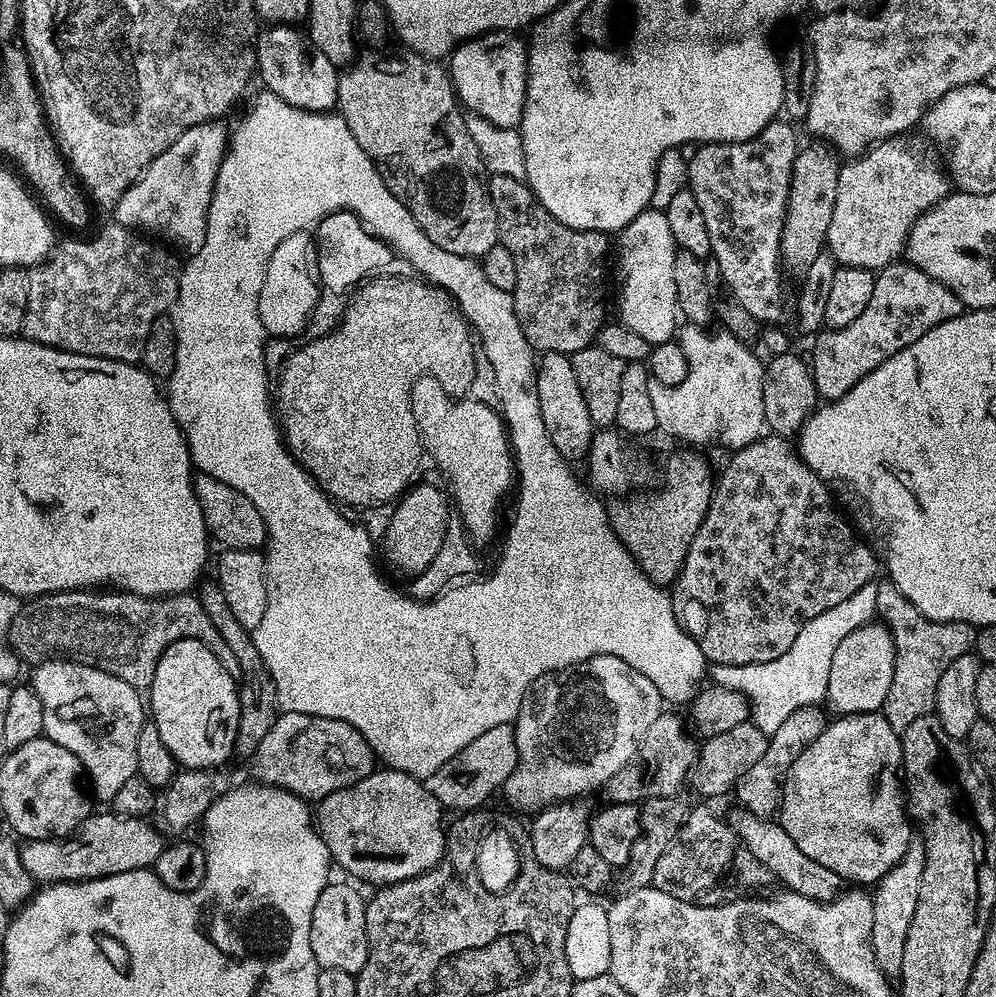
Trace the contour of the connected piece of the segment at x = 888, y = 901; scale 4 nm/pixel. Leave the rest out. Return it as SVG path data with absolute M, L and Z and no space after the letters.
M913 838L906 854L897 864L877 880L871 889L874 926L872 927L872 949L878 966L889 978L899 977L902 970L902 954L906 951L906 934L910 922L914 922L914 909L918 906L918 890L922 890L922 870L926 870L926 850L924 841Z

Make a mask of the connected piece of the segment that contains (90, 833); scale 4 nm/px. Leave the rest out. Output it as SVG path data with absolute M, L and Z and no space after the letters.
M105 810L101 816L89 815L82 825L84 840L24 840L20 846L22 866L41 885L67 884L73 880L97 880L99 876L122 874L139 868L151 869L166 847L166 840L147 819L117 816Z

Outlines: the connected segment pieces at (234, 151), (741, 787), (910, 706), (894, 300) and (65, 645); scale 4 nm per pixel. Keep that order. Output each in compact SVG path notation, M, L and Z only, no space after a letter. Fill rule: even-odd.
M260 90L260 93L258 93L258 94L257 94L257 96L256 96L256 97L254 97L254 98L253 98L253 100L252 100L252 109L250 109L250 110L249 110L249 112L248 112L248 113L246 113L246 114L245 114L245 116L244 116L244 117L242 117L242 118L241 118L241 120L240 120L240 125L238 125L238 126L237 126L237 128L236 128L236 129L235 129L235 128L234 128L234 127L233 127L233 128L232 128L232 129L231 129L231 132L230 132L230 139L229 139L229 142L228 142L228 146L227 146L227 149L226 149L226 151L225 151L225 154L224 154L224 157L223 157L223 158L222 158L222 162L221 162L221 163L220 163L220 169L219 169L219 170L218 170L218 178L217 178L217 179L216 179L216 181L215 181L215 182L214 182L214 194L213 194L213 195L212 195L212 201L211 201L211 202L210 202L210 206L209 206L209 207L208 207L208 225L207 225L207 226L206 226L206 242L202 242L202 250L198 250L198 251L197 251L197 252L193 252L193 253L191 253L191 255L189 255L189 256L188 256L188 257L187 257L187 260L188 260L188 265L186 265L186 266L185 266L185 265L183 265L183 267L181 267L181 268L180 268L180 285L179 285L179 286L178 286L178 294L177 294L177 295L176 295L176 303L175 303L175 304L173 304L173 305L172 305L172 307L171 307L171 309L170 309L170 319L171 319L171 322L172 322L172 325L173 325L173 326L174 326L174 330L175 330L175 331L176 331L176 361L175 361L175 362L174 362L174 370L173 370L173 371L172 371L172 374L171 374L171 376L169 376L169 377L167 377L167 380L166 380L166 399L167 399L167 401L168 401L168 405L170 405L170 407L171 407L171 408L172 408L172 412L173 412L173 414L174 414L174 415L176 415L176 421L178 421L178 423L179 423L179 424L180 424L180 428L181 428L181 429L182 429L182 430L183 430L183 432L184 432L184 439L185 439L185 440L187 440L187 442L188 442L188 453L190 453L190 455L192 455L192 463L193 463L193 465L195 465L195 467L196 467L196 468L197 468L197 469L199 469L199 471L200 471L200 472L201 472L201 473L204 473L204 474L205 474L205 475L208 475L208 476L213 476L213 477L214 477L214 478L218 478L218 479L219 479L219 480L221 480L221 481L222 481L222 482L226 482L226 486L234 486L234 490L238 490L238 491L239 491L239 492L241 492L241 493L242 493L242 494L246 494L246 498L250 498L250 502L254 502L254 506L258 506L258 514L262 514L262 518L263 518L263 519L264 519L264 521L265 521L265 522L266 522L266 526L267 526L267 527L268 527L268 538L267 538L267 541L266 541L266 559L267 559L267 562L268 562L268 573L267 573L267 574L266 574L266 586L267 586L267 587L268 587L268 605L267 605L267 606L266 606L266 614L265 614L265 615L264 615L264 617L263 617L263 618L262 618L262 622L258 622L258 626L257 626L257 627L256 627L256 629L254 629L254 631L253 631L253 632L252 632L252 640L253 640L253 642L255 642L255 644L256 644L256 645L257 645L257 646L258 646L258 652L259 652L259 653L260 653L260 654L262 654L262 658L263 658L263 659L264 659L264 664L265 664L265 665L266 665L266 666L267 666L267 667L268 667L268 672L269 672L269 673L270 673L270 675L271 675L271 676L272 676L272 680L273 680L273 681L274 681L274 682L275 682L275 684L276 684L276 695L277 695L277 697L278 697L278 704L279 704L279 707L280 707L280 708L281 708L281 709L283 709L283 711L286 711L286 712L297 712L297 713L298 713L298 714L310 714L310 715L311 715L311 716L317 716L317 717L318 717L318 718L334 718L334 719L335 719L335 720L341 720L341 721L342 721L342 722L346 722L346 723L347 723L347 724L349 724L349 725L350 725L350 726L354 726L354 730L358 730L358 731L359 731L359 732L360 732L360 733L361 733L361 734L362 734L362 738L366 738L366 742L367 742L367 743L368 743L368 744L369 744L369 746L370 746L370 747L371 747L371 748L372 748L372 750L373 750L373 752L375 752L375 753L376 753L376 755L377 755L377 757L379 757L379 759L380 759L380 760L381 760L381 761L383 761L383 763L384 763L384 764L385 764L385 765L387 765L387 767L389 767L389 768L393 768L393 769L394 769L394 770L398 770L398 771L399 771L399 772L405 772L405 773L406 773L406 774L410 774L410 775L411 775L411 776L415 776L415 777L416 777L416 779L417 779L417 780L419 780L419 781L421 781L421 782L424 782L424 781L427 781L427 779L428 779L428 777L429 777L429 776L433 776L433 775L434 775L434 774L435 774L435 772L437 772L437 771L438 771L438 770L442 770L442 766L446 766L446 762L450 762L450 761L451 761L451 760L452 760L452 759L453 759L453 758L455 758L455 757L456 757L456 756L457 756L457 754L458 754L458 753L460 753L460 752L461 752L461 751L462 751L462 750L466 750L466 746L470 746L470 742L474 742L474 740L475 740L475 739L476 739L476 738L479 738L479 737L481 737L481 735L482 735L482 734L486 734L486 730L494 730L494 726L502 726L502 725L503 725L503 724L512 724L512 723L513 723L513 721L515 721L515 718L516 718L516 715L517 715L517 714L518 714L518 710L519 710L519 709L520 709L520 707L521 707L521 706L522 706L522 702L523 702L523 701L524 701L524 695L526 695L526 694L527 694L527 692L528 692L528 690L529 690L529 688L531 688L531 687L532 687L532 685L533 685L533 684L535 684L535 683L536 683L536 681L537 681L537 680L539 680L539 679L540 679L540 677L542 677L542 676L547 676L547 675L549 675L549 674L551 674L551 673L553 673L553 672L562 672L562 671L565 671L565 670L567 670L567 669L569 669L569 668L571 668L571 667L572 667L572 665L574 665L574 664L580 664L580 663L582 663L582 662L583 662L583 661L584 661L584 660L589 660L589 659L590 659L590 658L594 658L594 657L595 657L595 656L617 656L617 657L618 657L618 658L622 658L622 659L623 659L623 660L625 660L625 662L626 662L626 663L627 663L627 664L629 664L629 665L630 665L630 666L634 666L634 670L638 670L638 674L646 674L646 678L650 678L650 682L654 682L654 686L658 686L658 690L659 690L659 691L660 691L660 694L661 694L661 697L663 697L663 699L664 699L664 700L665 700L665 701L668 701L668 700L673 700L673 702L674 702L674 703L676 703L676 704L684 704L684 703L685 703L685 704L684 704L684 705L687 705L687 704L688 704L688 703L689 703L689 701L691 701L691 700L692 700L692 699L693 699L693 697L695 697L695 695L696 695L696 693L697 693L697 692L699 692L699 691L700 691L700 689L701 689L701 687L702 687L702 685L703 685L703 684L704 684L704 683L705 683L705 680L706 680L706 661L705 661L705 659L704 659L704 655L703 655L703 654L702 654L702 650L701 650L701 649L700 649L700 647L699 647L699 646L698 646L698 642L697 642L697 641L696 641L696 639L695 639L695 638L693 638L693 637L692 637L692 636L689 636L689 635L688 635L688 633L687 633L687 632L685 632L685 630L684 630L684 626L683 626L683 624L681 624L681 623L680 623L680 621L679 621L679 619L678 619L678 617L677 617L677 615L676 615L676 609L675 609L675 607L674 607L674 601L673 601L673 599L672 599L672 597L671 597L671 595L669 595L669 593L668 593L668 592L667 592L667 591L665 591L665 589L664 589L664 588L663 588L663 587L660 587L660 586L657 586L657 585L656 585L656 584L654 584L654 583L653 583L653 580L651 580L651 579L650 579L650 577L648 577L648 576L647 576L647 574L646 574L646 573L645 573L645 572L644 572L644 571L643 571L643 570L641 570L641 569L640 569L640 563L639 563L639 562L637 562L637 560L636 560L636 559L635 559L635 558L633 558L633 556L631 556L631 555L630 555L630 553L629 553L629 552L628 552L628 547L626 547L626 546L625 546L625 544L623 544L623 543L622 543L622 541L621 541L621 540L620 540L620 539L618 539L618 538L617 538L617 536L616 536L616 531L615 531L615 530L613 530L613 528L612 528L612 523L610 523L610 521L608 521L608 513L607 513L607 511L606 511L606 508L605 508L605 505L604 505L604 504L603 504L603 503L602 503L602 504L601 504L601 505L600 505L600 504L599 504L599 502L598 502L598 501L596 501L596 500L595 500L595 498L594 498L594 497L592 497L592 496L591 496L591 494L592 494L592 495L593 495L593 493L592 493L592 492L591 492L591 491L589 491L589 489L588 489L588 488L587 488L587 487L585 487L585 488L586 488L586 489L584 489L584 488L583 488L583 486L582 486L582 485L580 485L580 480L579 480L579 478L578 478L578 477L576 477L576 476L575 476L575 474L574 474L574 473L572 473L572 468L573 468L573 465L572 465L572 464L571 464L571 463L569 463L569 461L567 461L567 460L565 460L565 459L564 459L564 456L563 456L563 455L562 455L562 454L558 454L558 450L557 450L557 449L556 449L556 447L555 447L555 446L554 446L554 442L550 442L550 434L549 434L549 433L548 433L548 431L547 431L547 430L546 430L546 422L542 422L542 406L538 406L538 386L537 386L537 385L536 385L536 369L537 369L537 367L538 367L538 353L537 353L537 351L536 351L536 349L535 349L535 348L532 348L532 347L531 347L531 346L530 346L530 342L529 342L529 341L528 341L528 339L527 339L527 338L526 338L526 334L522 334L522 326L521 326L521 325L520 325L520 323L519 323L519 322L518 322L518 314L517 314L517 313L516 313L516 311L515 311L515 310L514 310L514 302L513 302L513 301L512 301L512 293L510 293L510 292L507 292L507 291L506 291L506 290L498 290L498 286L493 286L493 284L491 284L491 283L490 283L490 282L489 282L489 280L487 280L487 278L486 278L486 274L485 274L485 273L484 273L484 272L483 272L483 271L482 271L482 270L481 270L481 269L480 269L480 266L479 266L479 263L477 263L477 261L476 261L476 260L475 260L475 259L473 259L473 257L470 257L470 256L459 256L459 255L458 255L458 254L450 254L450 253L449 253L449 252L447 252L447 251L446 251L446 250L442 250L442 246L434 246L434 242L430 242L430 238L426 238L426 234L425 234L425 233L424 233L424 231L422 231L422 229L420 229L420 227L419 227L419 226L418 226L418 222L414 222L414 218L413 218L413 217L412 217L412 215L411 215L411 214L410 214L410 210L406 210L406 206L405 206L405 205L404 205L404 203L403 203L403 202L401 202L401 201L400 201L400 200L399 200L399 198L398 198L398 197L397 197L397 196L396 196L396 195L395 195L395 194L393 194L393 192L391 192L391 191L390 191L390 189L388 189L388 187L387 187L387 186L386 186L386 182L385 182L385 181L384 181L384 179L383 179L383 178L382 178L382 177L380 177L380 171L379 171L379 170L378 170L378 169L376 169L376 163L374 163L374 162L373 162L373 161L372 161L372 160L371 160L371 158L369 158L369 156L368 156L368 155L367 155L367 154L366 154L366 150L362 150L362 146L358 146L358 142L357 142L357 140L356 140L356 139L355 139L355 138L354 138L354 134L350 134L350 126L346 126L346 122L345 122L345 121L344 121L344 117L343 117L343 116L341 116L341 115L339 115L339 114L325 114L325 115L324 115L324 117L323 117L323 118L321 118L321 120L320 120L320 156L274 156L274 154L268 154L268 142L264 142L264 140L266 140L266 138L264 138L264 130L268 130L268 124L270 124L270 122L268 122L268 120L270 120L270 118L268 118L268 112L272 112L272 110L270 110L270 108L280 108L280 110L276 110L276 112L280 112L280 118L278 118L278 116L276 116L276 118L272 118L272 120L280 120L280 130L282 130L282 128L284 128L284 134L286 134L286 124L288 124L288 122L286 122L286 120L288 120L288 118L286 118L286 112L288 112L288 114L292 114L292 111L294 111L294 114L300 114L300 108L295 108L295 107L294 107L294 106L290 106L290 105L289 105L289 104L287 104L287 103L286 103L286 102L282 102L282 98L278 98L278 94L274 94L274 93L273 93L273 92L270 92L270 91L267 91L267 90ZM349 207L351 207L351 208L355 208L355 211L356 211L356 212L358 212L358 213L359 213L359 214L360 214L360 215L362 215L362 217L363 217L363 219L362 219L362 220L363 220L363 221L367 221L367 225L368 225L368 226L369 226L369 228L370 228L370 230L371 230L371 231L374 231L374 232L375 232L375 233L379 233L379 238L382 238L382 239L383 239L383 240L384 240L384 241L385 241L385 242L386 242L386 243L388 243L388 245L389 245L389 246L390 246L390 247L391 247L391 248L393 248L393 249L394 249L394 250L395 250L395 251L396 251L396 252L403 252L403 256L408 256L408 261L412 261L412 264L416 264L416 266L417 266L417 269L418 269L418 270L419 270L419 268L423 268L423 269L424 269L424 272L428 272L428 276L432 276L432 280L440 280L440 284L445 284L445 285L446 285L446 287L447 287L447 288L452 288L452 292L456 292L456 296L460 296L460 300L461 300L461 301L462 301L462 302L463 302L463 304L464 304L464 308L467 308L467 312L468 312L468 314L469 314L469 315L470 315L470 316L472 316L472 320L476 320L476 328L480 328L480 332L484 332L484 340L485 340L485 341L486 341L486 342L487 342L487 343L488 343L488 356L492 356L492 364L496 364L496 380L500 380L500 396L504 396L504 405L503 405L503 406L502 406L502 407L501 407L501 408L500 408L500 409L499 409L499 411L500 411L500 412L501 412L501 413L502 413L502 419L503 419L503 421L504 421L504 423L505 423L505 425L506 425L506 431L507 431L507 433L508 433L508 439L509 439L509 441L510 441L510 447L511 447L511 450L512 450L512 455L513 455L513 457L514 457L514 468L515 468L515 471L516 471L516 472L517 472L517 473L518 473L518 488L519 488L519 484L520 484L520 493L518 493L518 494L517 494L517 496L516 496L516 513L514 513L514 514L513 514L513 516L512 516L512 521L510 521L510 522L509 522L509 524L508 524L508 533L506 533L506 534L505 534L505 536L504 536L504 549L502 549L502 550L501 550L501 552L500 552L500 561L498 561L498 562L497 562L497 564L496 564L496 569L494 569L494 570L493 570L493 572L492 572L492 576L488 576L488 577L486 577L486 578L485 578L485 580L476 580L476 579L478 579L478 578L472 578L472 579L469 579L469 580L468 580L468 581L467 581L467 582L460 582L460 583L457 583L457 584L456 584L456 585L455 585L455 586L452 586L452 587L450 587L450 588L448 588L448 590L447 590L447 591L444 591L444 592L443 592L443 593L441 593L441 595L440 595L440 596L437 596L437 598L436 598L436 599L433 599L433 600L430 600L430 601L427 601L427 602L421 602L421 601L418 601L418 600L415 600L415 599L413 599L413 598L412 598L412 596L410 596L410 595L408 595L408 594L405 594L405 593L404 593L404 592L403 592L403 594L402 594L402 593L400 593L400 592L399 592L399 590L398 590L398 589L396 589L396 588L395 588L395 586L394 586L394 585L392 585L392 584L387 584L387 582L386 582L386 581L384 581L384 580L383 580L383 578L382 578L382 577L380 577L380 572L379 572L379 570L378 570L378 569L376 569L376 560L375 560L375 558L374 558L374 557L372 557L372 556L371 556L371 552L372 552L372 546L374 546L374 540L373 540L373 538L366 538L366 537L364 537L364 532L360 532L360 528L351 528L351 527L350 527L350 526L349 526L349 524L344 524L344 520L340 520L340 516L336 516L336 512L332 512L332 508L328 508L328 504L324 504L324 500L320 500L320 492L316 492L316 491L315 491L315 490L313 490L313 489L312 489L312 487L311 487L311 486L310 486L310 485L309 485L309 484L308 484L308 480L304 480L304 476L300 476L300 472L296 472L296 468L292 468L292 460L288 460L288 456L284 456L284 452L280 452L280 444L276 444L276 432L272 432L272 420L268 420L268 409L267 409L267 403L266 403L266 389L264 389L264 382L268 382L268 384L284 384L284 374L285 374L285 372L286 372L286 371L287 371L287 368L288 368L288 364L290 364L290 363L291 363L291 362L292 362L292 360L295 360L295 358L296 358L296 356L299 356L299 354L300 354L300 352L304 352L304 350L305 350L305 348L308 348L308 346L310 346L310 342L312 342L312 340L314 340L314 338L322 338L322 336L324 336L324 338L329 338L329 337L330 337L330 336L335 336L335 334L336 334L336 332L340 332L340 328L342 328L342 327L343 327L343 326L344 326L344 322L345 322L345 321L346 321L346 320L347 320L347 316L348 316L348 312L350 312L350 311L351 311L351 304L352 304L352 303L355 303L355 302L356 302L356 298L357 298L357 296L360 296L360 292L362 292L362 291L364 291L364 290L365 290L365 288L368 288L368 284L352 284L352 278L346 278L346 280L350 280L350 282L346 282L346 284L348 284L348 286L350 286L350 290L351 290L351 291L353 291L353 296L350 296L350 298L342 298L342 300L340 300L340 306L338 306L338 304L332 304L332 308L330 308L330 310L322 310L322 302L318 302L318 300L314 300L314 301L313 301L313 302L312 302L312 308L320 308L320 312L312 312L312 308L308 308L308 312L307 312L307 313L308 313L308 316L306 316L306 317L305 317L305 318L304 318L304 322L303 322L303 323L302 323L302 325L300 325L300 329L297 329L297 332L289 332L289 333L279 333L279 332L271 332L271 330L268 330L268 325L266 325L266 323L261 323L261 322L258 322L258 327L260 327L260 328L261 328L261 329L262 329L262 331L261 331L261 332L260 332L260 344L244 344L244 346L238 346L238 344L234 344L234 278L240 278L240 276L242 276L242 270L248 270L248 266L254 266L254 264L250 264L250 262L254 262L254 258L258 258L258 252L268 252L268 256L264 256L264 269L262 269L262 271L260 271L260 296L263 296L263 292L264 292L264 288L265 288L265 286L266 286L266 285L268 285L268 284L271 284L271 283L272 283L272 278L273 278L273 277L272 277L272 275L271 275L271 274L270 274L270 271L271 271L271 264L272 264L272 258L273 258L273 257L274 257L274 256L275 256L275 254L276 254L276 249L277 249L277 248L280 248L280 245L281 245L281 244L284 244L284 242L285 242L285 240L290 240L290 239L291 239L291 238L292 238L292 236L299 236L299 235L304 235L304 236L308 236L308 244L312 244L312 264L316 264L316 280L318 280L318 278L320 278L320 276L324 276L324 274L322 274L322 270L324 270L324 262L322 262L322 248L324 248L324 244L326 244L326 242L328 242L328 238L332 238L332 240L330 240L330 242L332 242L332 244L334 244L334 242L336 242L336 244L340 244L340 242L348 242L348 208L349 208Z
M816 706L794 710L794 714L790 714L790 718L782 722L782 726L778 726L778 730L770 733L766 754L762 754L762 758L758 758L758 762L754 762L754 766L750 766L746 775L736 783L734 797L736 796L737 802L740 803L737 805L742 806L743 811L772 814L779 809L780 798L784 794L784 782L788 779L798 754L802 754L802 750L810 746L810 742L814 742L818 734L822 734L826 717L820 710Z
M883 583L876 584L876 611L892 636L896 665L894 678L890 682L890 694L886 694L882 714L888 719L892 729L902 734L906 726L914 722L914 718L927 716L935 709L938 678L942 678L946 666L950 666L954 658L962 658L973 651L977 629L966 622L942 622L926 618L908 601L906 594L898 590L896 584Z
M910 263L887 264L875 273L875 278L866 310L862 310L862 314L858 314L850 326L828 328L815 337L817 340L812 348L810 367L817 394L825 401L842 398L842 394L866 378L870 370L886 362L886 358L918 342L926 330L960 315L962 311L960 299L952 291Z
M119 590L50 592L46 596L37 596L21 603L10 633L10 647L21 661L43 662L49 657L77 660L79 664L89 664L106 674L114 674L114 678L122 678L122 682L130 682L130 686L138 690L151 689L154 670L162 654L179 640L201 640L212 649L222 666L226 666L228 673L235 677L241 675L240 663L238 658L234 658L234 650L230 650L230 646L200 605L199 599L192 594L139 596Z

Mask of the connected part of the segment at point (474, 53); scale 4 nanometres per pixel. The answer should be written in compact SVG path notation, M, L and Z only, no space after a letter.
M512 30L486 32L465 40L450 53L450 75L459 103L471 115L486 118L499 128L516 128L524 113L528 45L516 36Z

